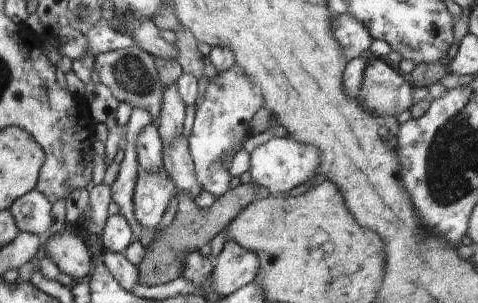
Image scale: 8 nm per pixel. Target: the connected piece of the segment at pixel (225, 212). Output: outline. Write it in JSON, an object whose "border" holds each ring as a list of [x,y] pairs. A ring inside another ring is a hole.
{"border":[[[250,181],[231,188],[226,195],[217,197],[215,203],[209,208],[199,208],[194,199],[181,192],[176,192],[178,199],[177,213],[171,226],[167,229],[160,228],[159,238],[145,249],[145,257],[137,266],[138,284],[145,286],[165,285],[182,277],[184,270],[184,255],[193,250],[201,250],[209,245],[227,225],[229,225],[251,202],[257,197],[257,185]]]}

